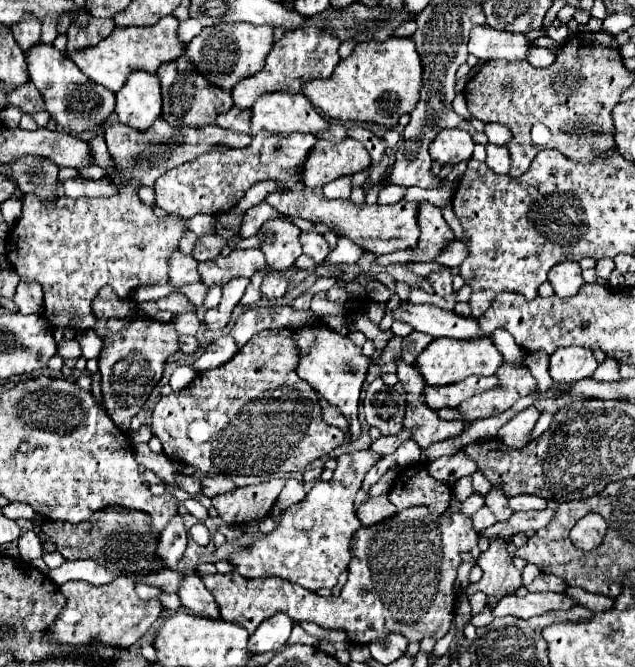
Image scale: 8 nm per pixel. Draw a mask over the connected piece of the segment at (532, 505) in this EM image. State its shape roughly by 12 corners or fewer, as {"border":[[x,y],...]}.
{"border":[[513,496],[509,506],[519,510],[545,510],[539,496]]}

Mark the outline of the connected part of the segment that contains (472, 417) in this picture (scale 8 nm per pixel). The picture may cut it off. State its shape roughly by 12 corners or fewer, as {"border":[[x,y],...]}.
{"border":[[503,364],[501,388],[455,408],[465,426],[499,416],[537,390],[527,366]]}

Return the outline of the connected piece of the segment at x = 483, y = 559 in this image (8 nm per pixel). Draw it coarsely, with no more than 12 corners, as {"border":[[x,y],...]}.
{"border":[[491,540],[477,564],[483,578],[469,586],[501,600],[521,588],[507,544]]}

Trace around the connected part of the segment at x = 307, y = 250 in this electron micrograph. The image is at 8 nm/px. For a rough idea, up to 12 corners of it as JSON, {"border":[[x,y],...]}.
{"border":[[301,232],[303,254],[321,264],[329,244],[319,232]]}

